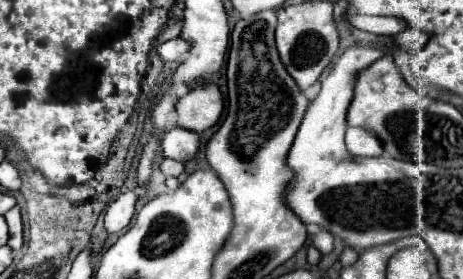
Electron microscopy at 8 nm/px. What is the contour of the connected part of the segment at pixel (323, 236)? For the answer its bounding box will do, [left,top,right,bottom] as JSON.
[313,230,333,254]

